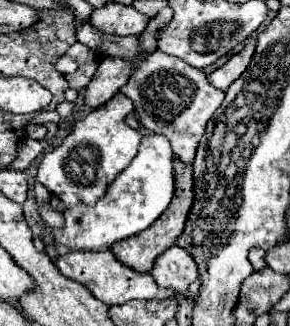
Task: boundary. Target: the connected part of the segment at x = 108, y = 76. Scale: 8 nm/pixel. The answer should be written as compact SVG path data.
M105 58L105 62L99 62L97 74L93 76L93 82L85 88L85 106L99 108L107 100L111 100L121 86L127 84L135 64L125 58Z

